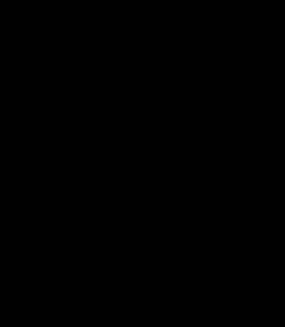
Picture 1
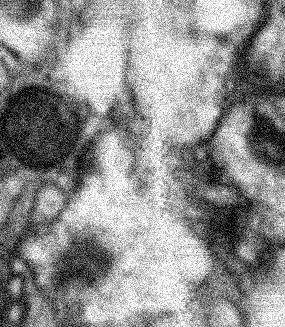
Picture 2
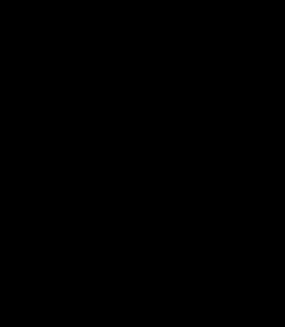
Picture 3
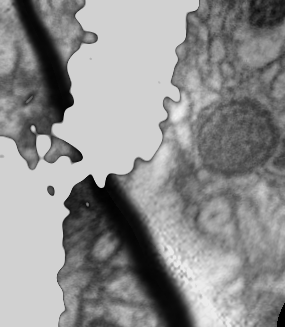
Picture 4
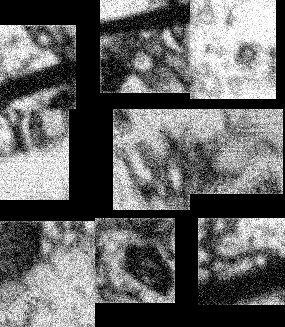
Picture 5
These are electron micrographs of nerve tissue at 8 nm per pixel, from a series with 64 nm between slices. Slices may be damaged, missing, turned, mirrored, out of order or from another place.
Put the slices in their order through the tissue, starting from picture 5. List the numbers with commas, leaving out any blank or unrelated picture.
5, 2, 4

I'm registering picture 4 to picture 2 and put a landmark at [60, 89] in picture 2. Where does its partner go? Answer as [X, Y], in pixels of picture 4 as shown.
[218, 99]

